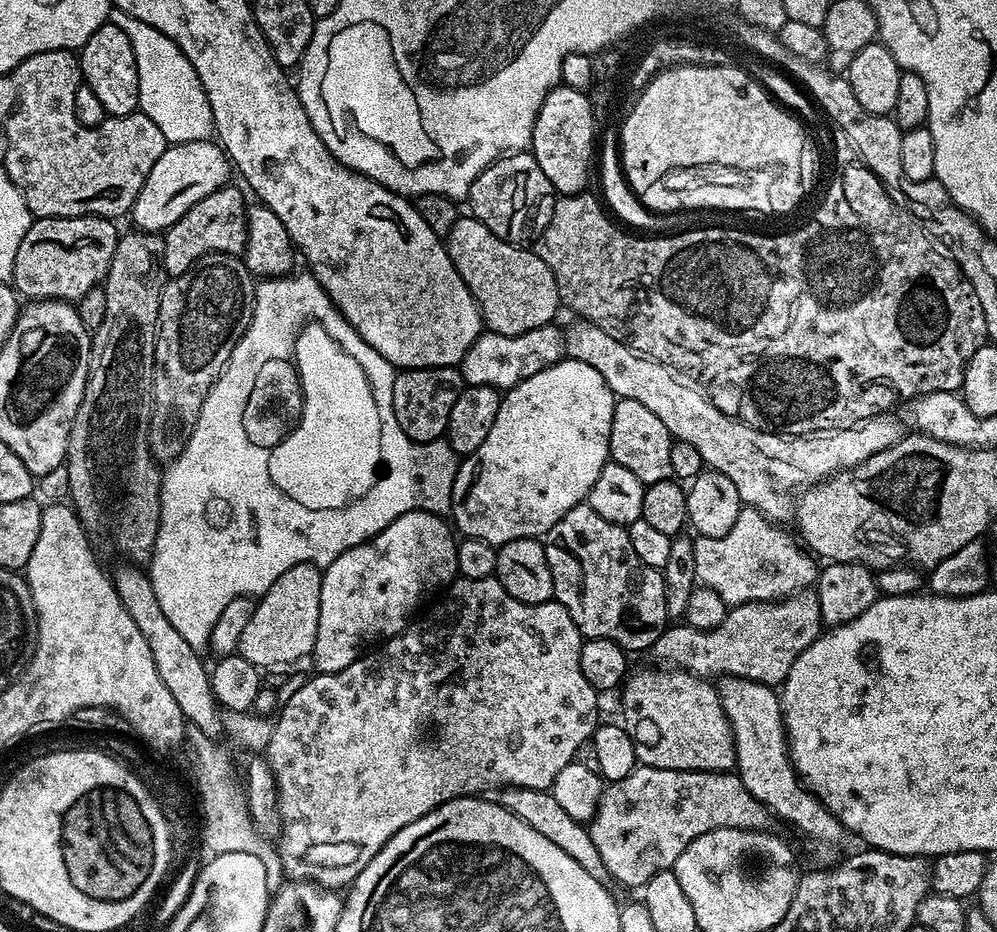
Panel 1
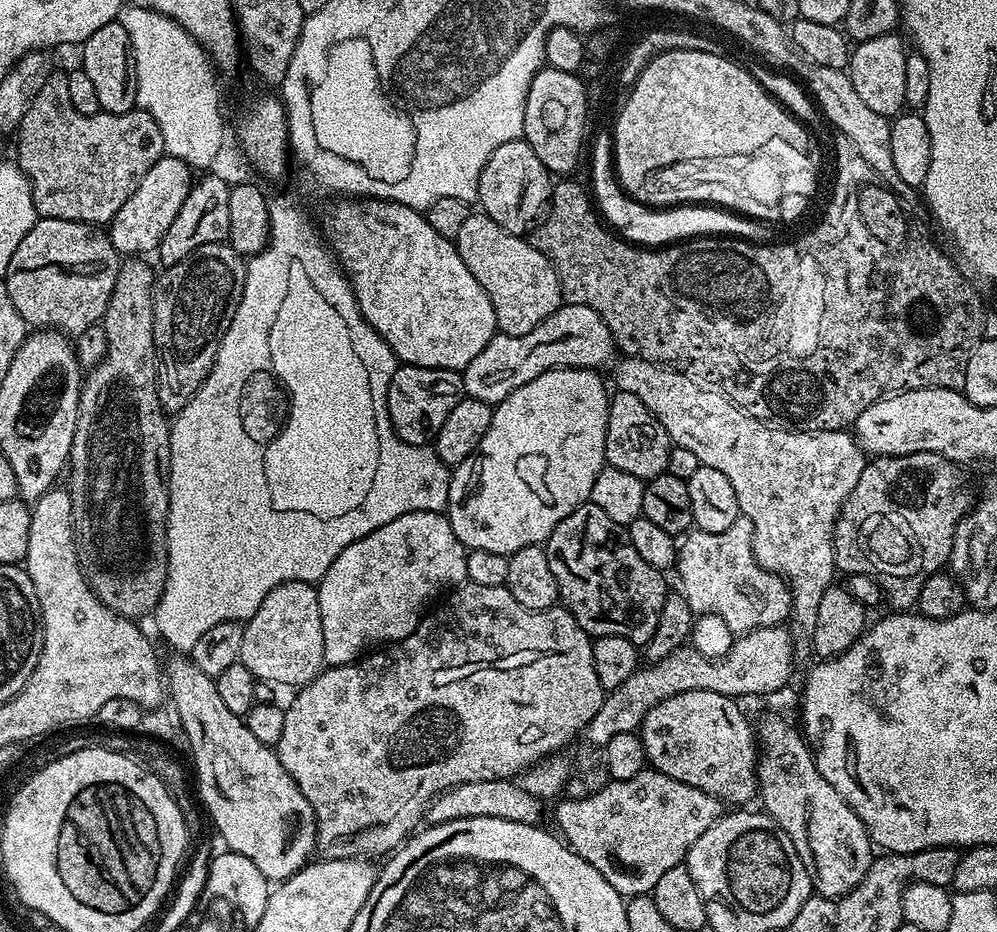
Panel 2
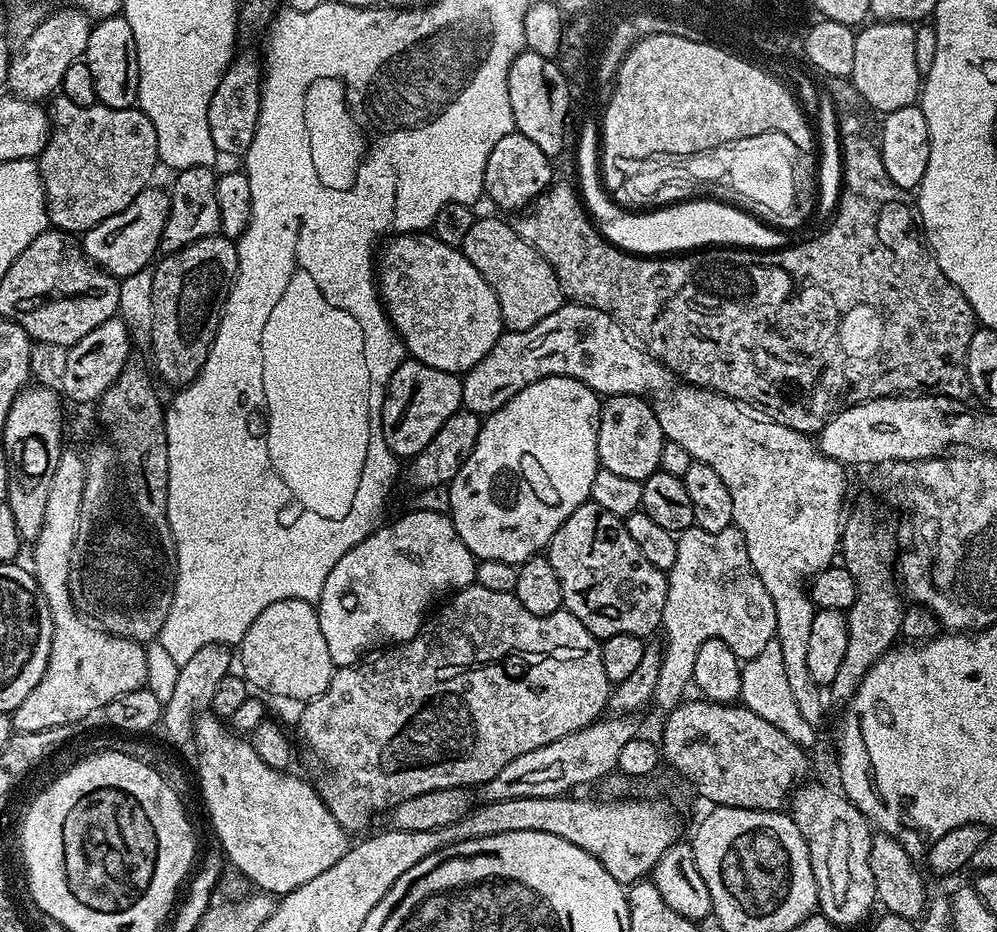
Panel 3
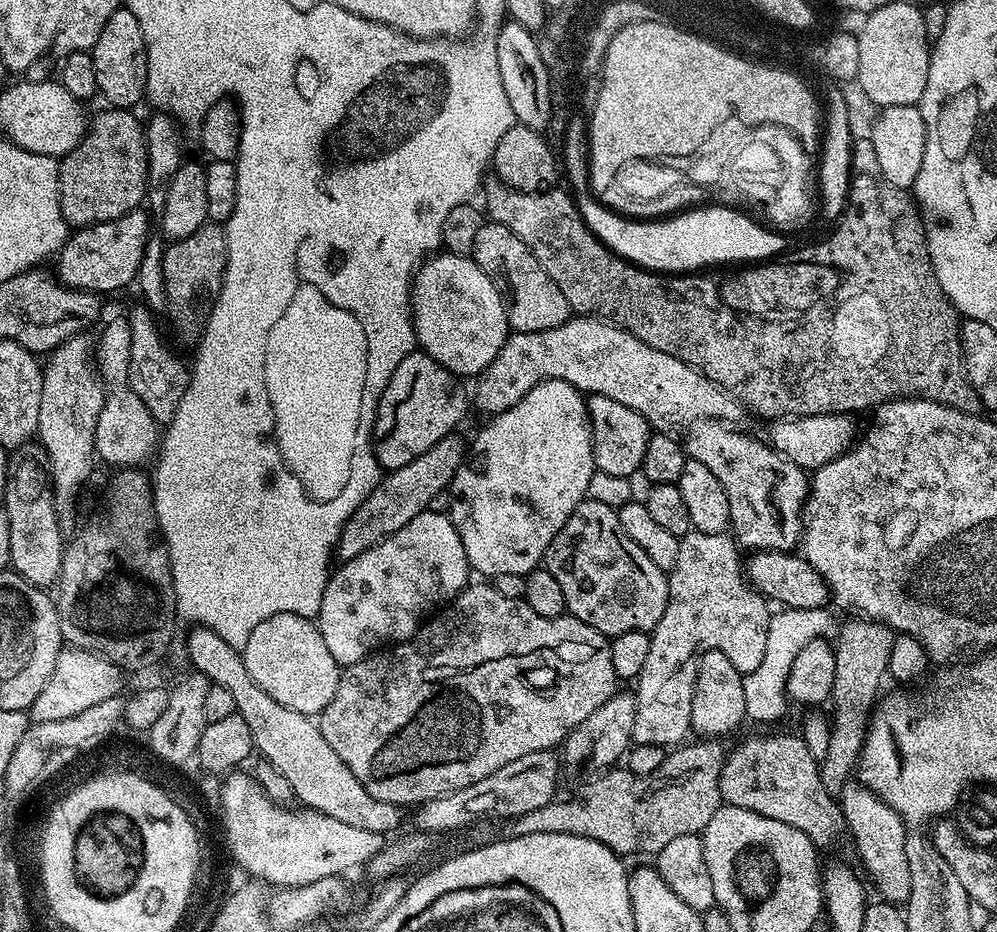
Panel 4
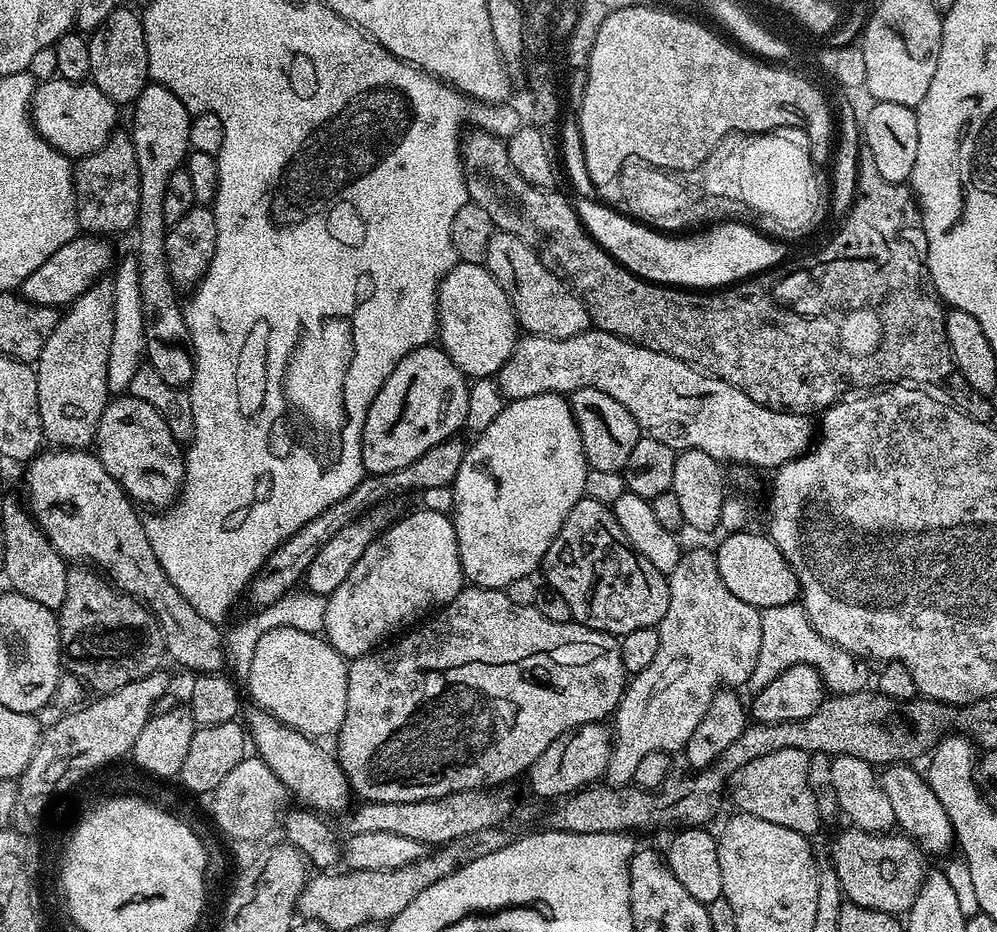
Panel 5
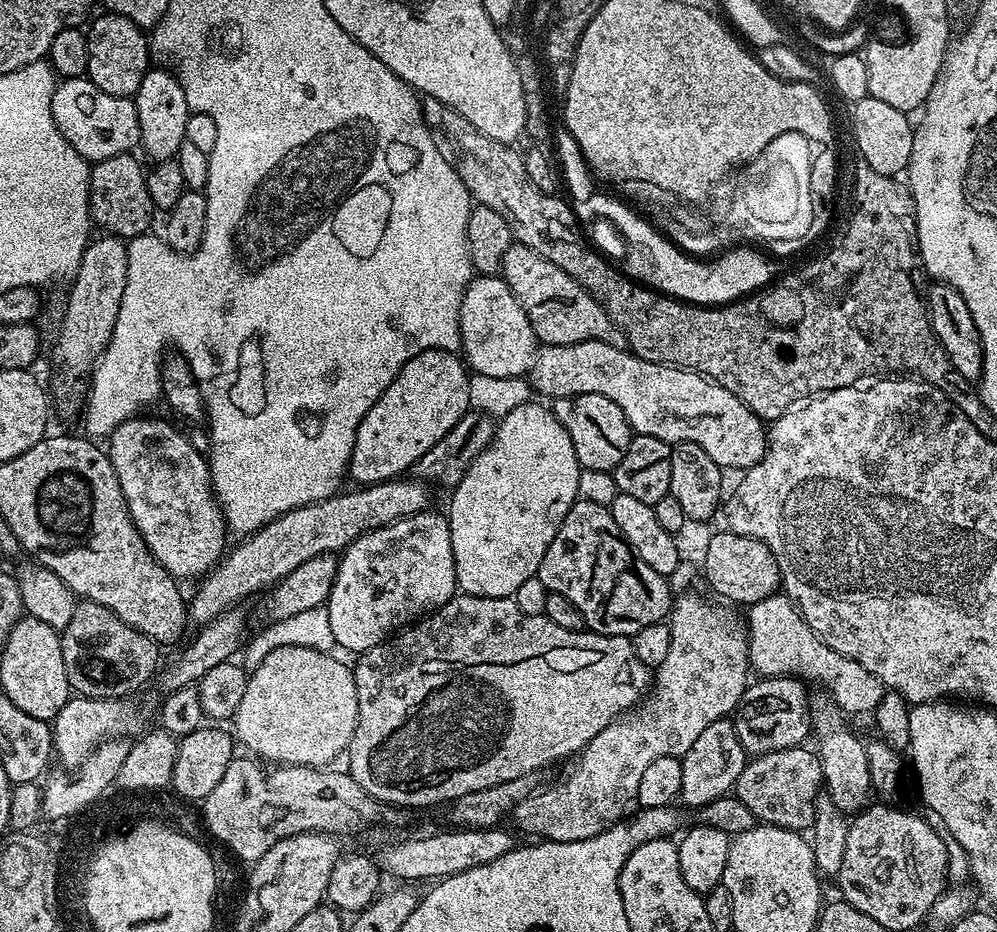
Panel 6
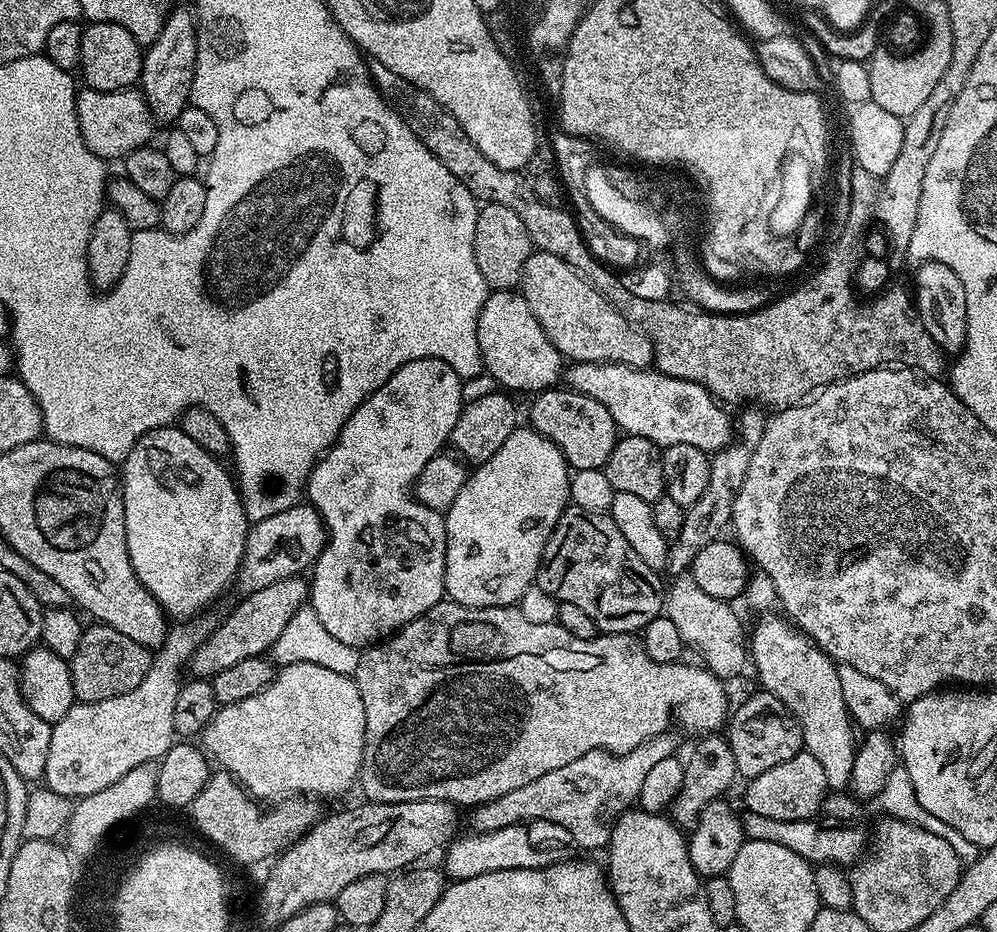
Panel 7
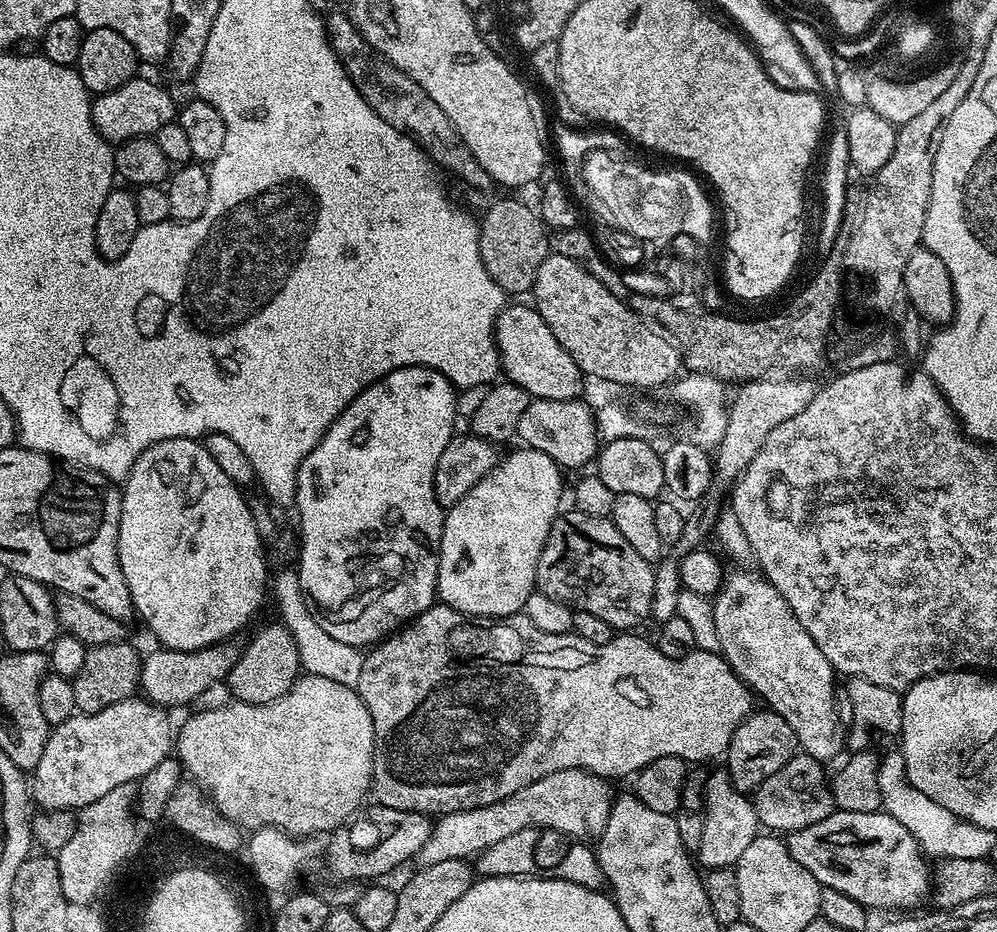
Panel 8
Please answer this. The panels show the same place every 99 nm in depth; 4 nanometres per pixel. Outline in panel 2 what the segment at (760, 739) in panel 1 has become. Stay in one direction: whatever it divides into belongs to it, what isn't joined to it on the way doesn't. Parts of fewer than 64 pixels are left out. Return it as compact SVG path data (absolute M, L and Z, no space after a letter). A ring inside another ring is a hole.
M768 714L758 724L758 759L756 761L756 786L758 800L761 800L763 811L794 842L794 850L798 850L798 858L802 858L802 866L810 874L815 895L838 897L845 896L854 886L858 886L868 874L868 868L874 859L874 845L868 836L866 826L854 814L854 810L844 801L842 794L822 778L816 768L815 755L801 729L787 724L780 714Z

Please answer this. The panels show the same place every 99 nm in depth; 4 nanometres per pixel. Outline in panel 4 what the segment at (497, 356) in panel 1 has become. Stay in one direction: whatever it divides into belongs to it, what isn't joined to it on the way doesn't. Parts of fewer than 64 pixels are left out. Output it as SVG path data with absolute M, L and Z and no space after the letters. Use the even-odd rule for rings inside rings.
M596 314L573 315L566 322L562 322L562 326L554 326L550 330L512 332L502 350L498 350L498 358L494 358L494 362L490 362L490 366L486 366L486 370L482 370L480 375L475 377L475 407L477 404L482 411L488 412L487 414L510 410L514 402L518 402L527 392L534 390L534 386L547 380L565 380L579 392L614 398L614 402L622 402L622 406L638 410L638 414L642 414L648 425L658 432L671 433L676 430L672 428L687 430L702 420L736 422L740 412L742 413L740 401L725 392L719 384L691 368L677 356L654 350L654 346L646 346L646 342L634 338L634 334L630 334L625 328L618 328Z

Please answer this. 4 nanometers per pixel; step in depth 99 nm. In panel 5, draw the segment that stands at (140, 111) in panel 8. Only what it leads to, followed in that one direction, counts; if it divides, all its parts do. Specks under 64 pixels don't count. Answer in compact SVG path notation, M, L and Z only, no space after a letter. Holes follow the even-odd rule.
M51 79L45 84L44 81L37 83L32 96L30 111L36 132L69 158L89 156L102 150L102 146L106 146L106 142L117 131L116 103L91 82L75 84L69 80Z

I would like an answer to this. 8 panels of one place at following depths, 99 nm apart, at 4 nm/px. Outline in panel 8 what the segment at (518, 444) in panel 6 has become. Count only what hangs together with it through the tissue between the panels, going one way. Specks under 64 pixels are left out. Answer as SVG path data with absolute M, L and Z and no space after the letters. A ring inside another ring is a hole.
M520 446L517 452L505 455L494 470L490 470L490 474L462 498L462 502L445 511L436 583L439 603L448 604L467 616L515 616L523 609L526 598L530 598L536 588L538 558L562 508L560 495L563 492L565 495L566 484L564 488L560 475L562 469L550 454Z

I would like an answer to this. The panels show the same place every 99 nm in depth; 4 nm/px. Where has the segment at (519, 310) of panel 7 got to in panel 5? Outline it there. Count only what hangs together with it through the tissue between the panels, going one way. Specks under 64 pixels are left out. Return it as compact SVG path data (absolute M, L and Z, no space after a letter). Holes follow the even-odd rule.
M458 262L442 278L436 295L438 344L468 378L495 377L518 339L510 298L483 264Z

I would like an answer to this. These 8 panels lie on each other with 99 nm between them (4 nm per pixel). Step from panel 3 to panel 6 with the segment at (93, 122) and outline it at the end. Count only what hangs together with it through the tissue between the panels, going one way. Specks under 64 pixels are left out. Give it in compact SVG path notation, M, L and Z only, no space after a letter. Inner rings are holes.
M125 154L95 161L91 165L90 194L88 195L88 212L97 229L121 238L143 236L152 224L154 209L150 190L146 190L144 181L146 172L135 160L135 155Z

